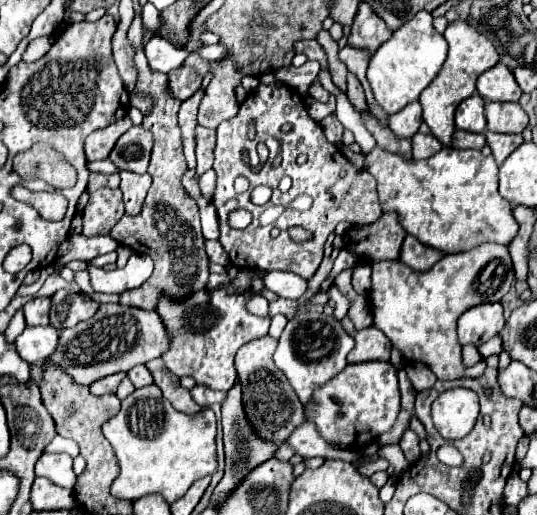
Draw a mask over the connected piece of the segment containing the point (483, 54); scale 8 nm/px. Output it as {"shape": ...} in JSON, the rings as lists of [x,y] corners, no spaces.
{"shape":[[[463,20],[451,22],[443,36],[449,44],[449,56],[447,56],[439,76],[421,92],[419,102],[423,106],[423,122],[431,128],[431,134],[437,140],[441,140],[443,146],[449,146],[451,134],[455,130],[455,124],[453,124],[455,108],[475,92],[475,82],[477,82],[479,74],[493,68],[499,62],[499,54],[497,54],[495,46],[483,34],[479,34],[473,26],[469,26]]]}

